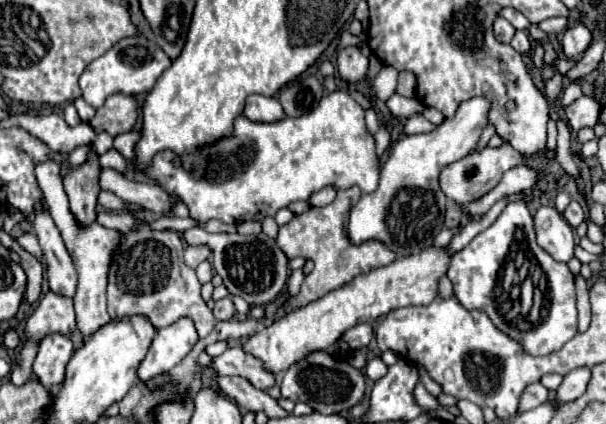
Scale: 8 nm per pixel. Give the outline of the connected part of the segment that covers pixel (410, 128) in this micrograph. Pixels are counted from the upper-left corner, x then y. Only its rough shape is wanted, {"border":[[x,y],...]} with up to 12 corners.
{"border":[[421,114],[407,118],[405,134],[421,134],[437,128]]}

